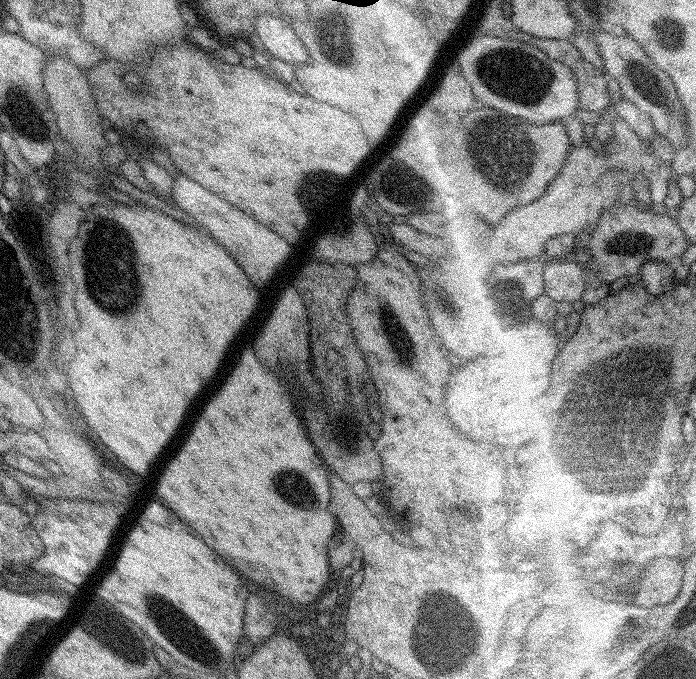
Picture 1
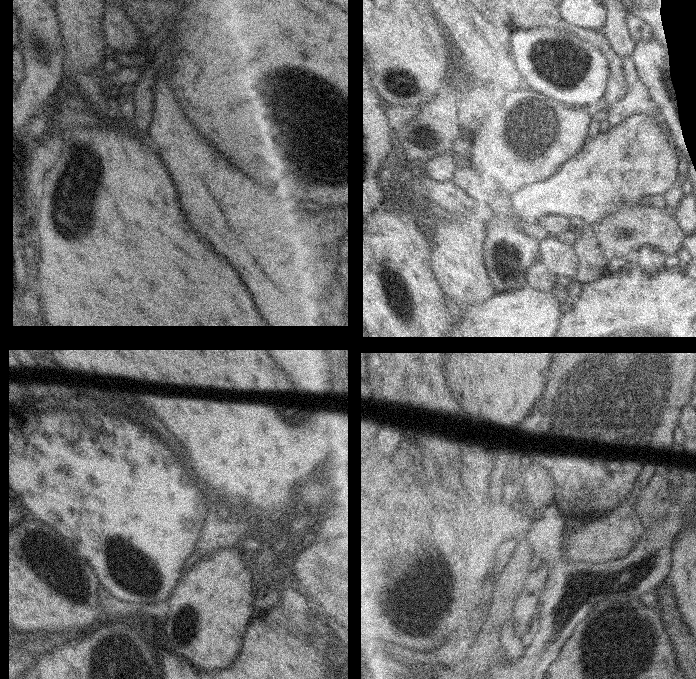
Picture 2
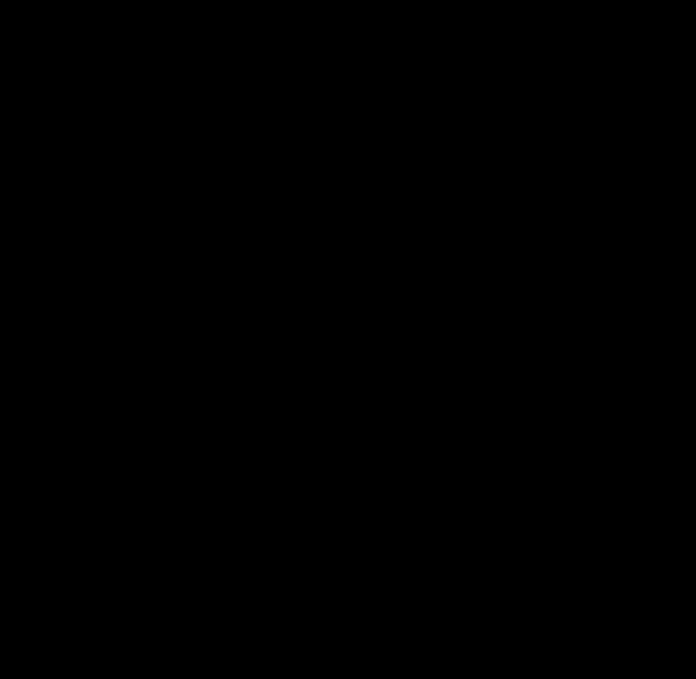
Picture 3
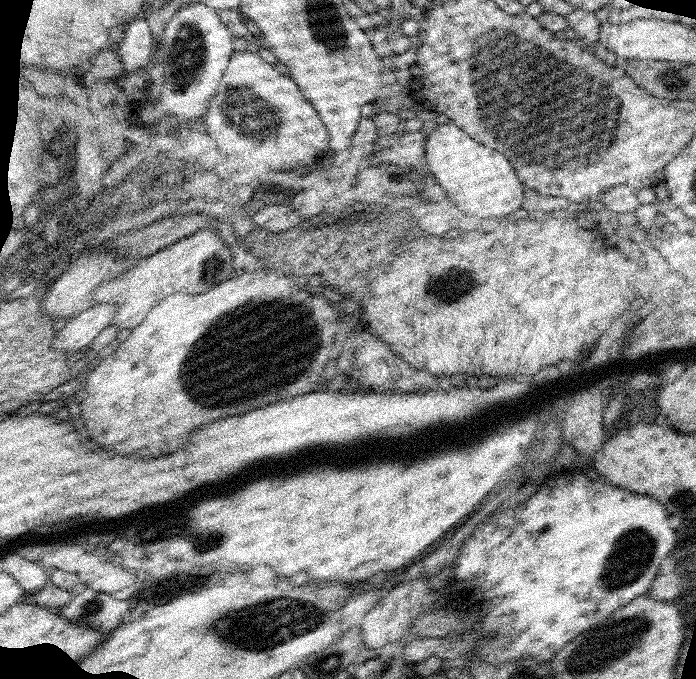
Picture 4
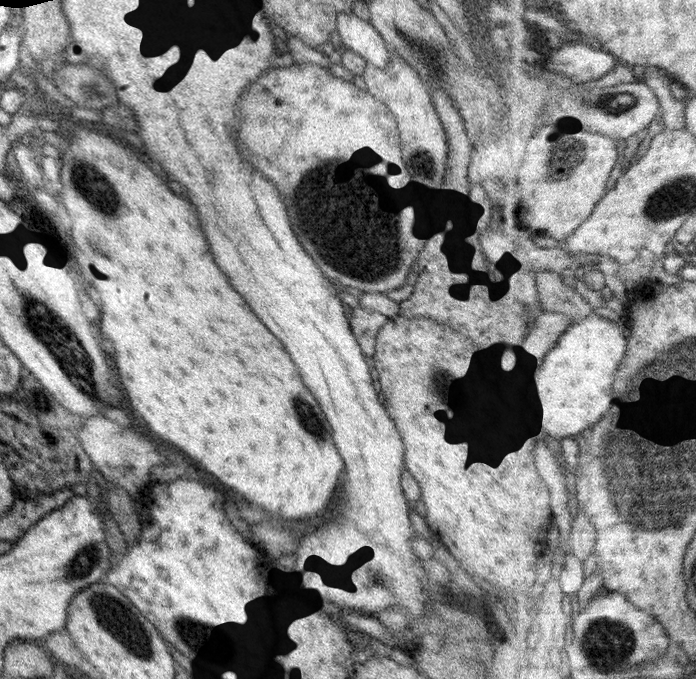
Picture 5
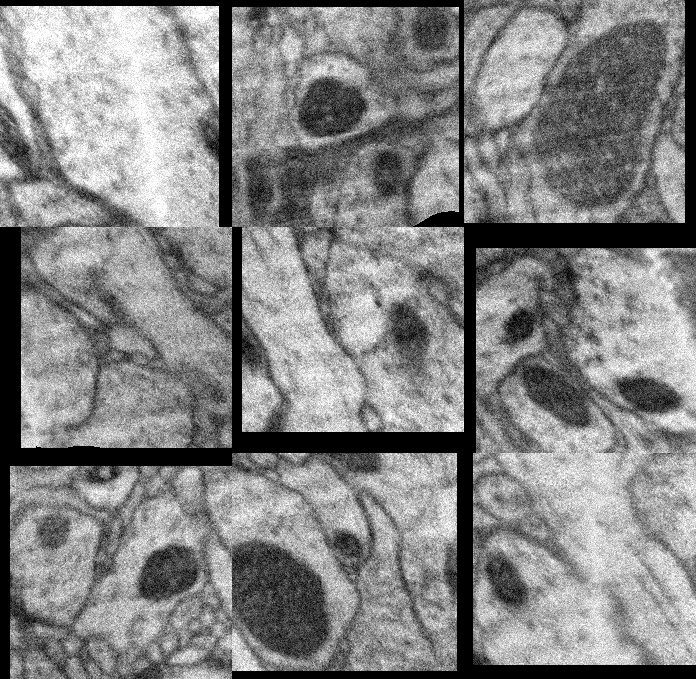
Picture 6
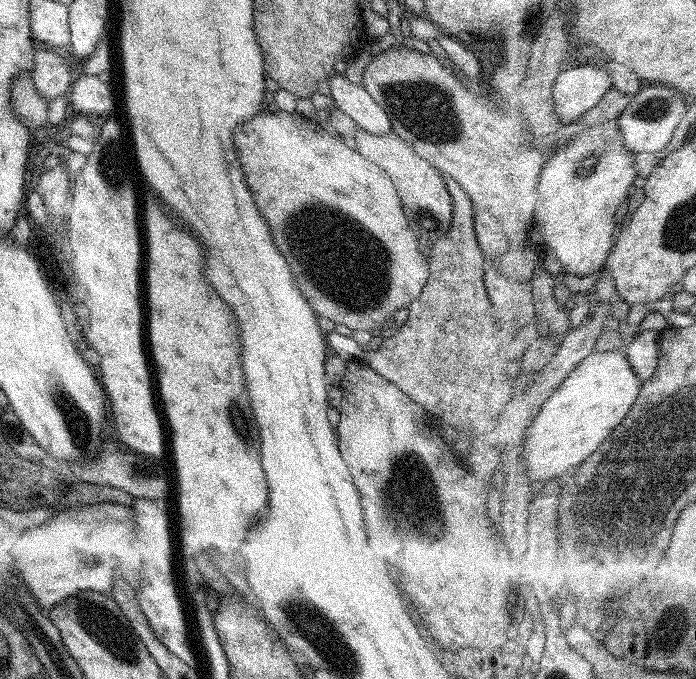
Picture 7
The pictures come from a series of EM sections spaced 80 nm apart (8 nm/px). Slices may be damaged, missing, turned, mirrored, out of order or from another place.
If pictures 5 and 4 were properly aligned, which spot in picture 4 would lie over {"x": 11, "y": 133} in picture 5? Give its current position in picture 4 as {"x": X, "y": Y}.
{"x": 90, "y": 585}

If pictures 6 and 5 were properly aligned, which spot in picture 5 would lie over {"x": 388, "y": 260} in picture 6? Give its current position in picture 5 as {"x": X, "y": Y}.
{"x": 435, "y": 342}

